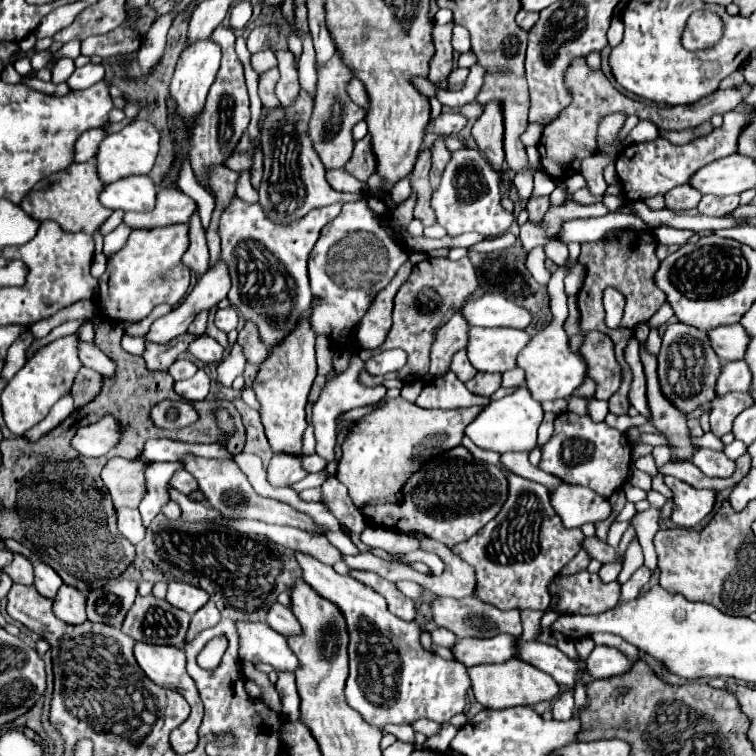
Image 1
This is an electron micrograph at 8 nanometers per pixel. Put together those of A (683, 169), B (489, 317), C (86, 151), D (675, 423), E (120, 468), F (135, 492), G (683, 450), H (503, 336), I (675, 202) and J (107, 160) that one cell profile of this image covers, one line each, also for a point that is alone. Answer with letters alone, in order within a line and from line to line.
A
B
C
D G
E F
H
I
J

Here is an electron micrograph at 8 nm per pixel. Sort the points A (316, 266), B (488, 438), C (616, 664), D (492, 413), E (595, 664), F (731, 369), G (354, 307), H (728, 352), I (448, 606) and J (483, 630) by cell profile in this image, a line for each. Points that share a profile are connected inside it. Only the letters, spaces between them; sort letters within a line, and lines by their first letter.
A G
B D
C E
F
H
I J

